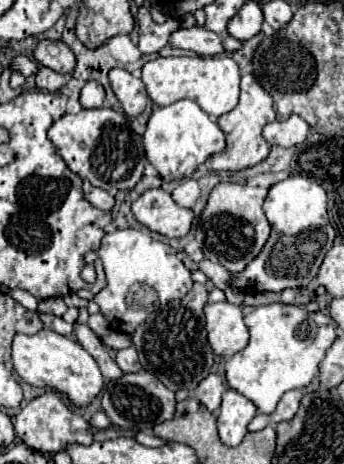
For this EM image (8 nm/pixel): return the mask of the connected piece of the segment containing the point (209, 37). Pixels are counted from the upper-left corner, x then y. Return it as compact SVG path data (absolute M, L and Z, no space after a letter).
M180 28L172 34L170 44L176 48L186 48L192 50L200 56L216 56L224 54L224 44L222 36L216 32L208 32L206 28Z

